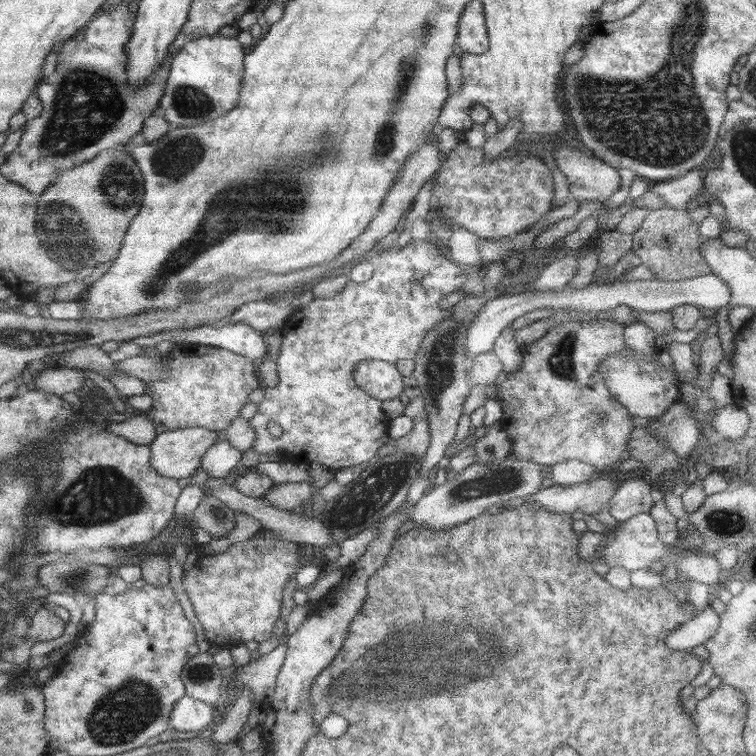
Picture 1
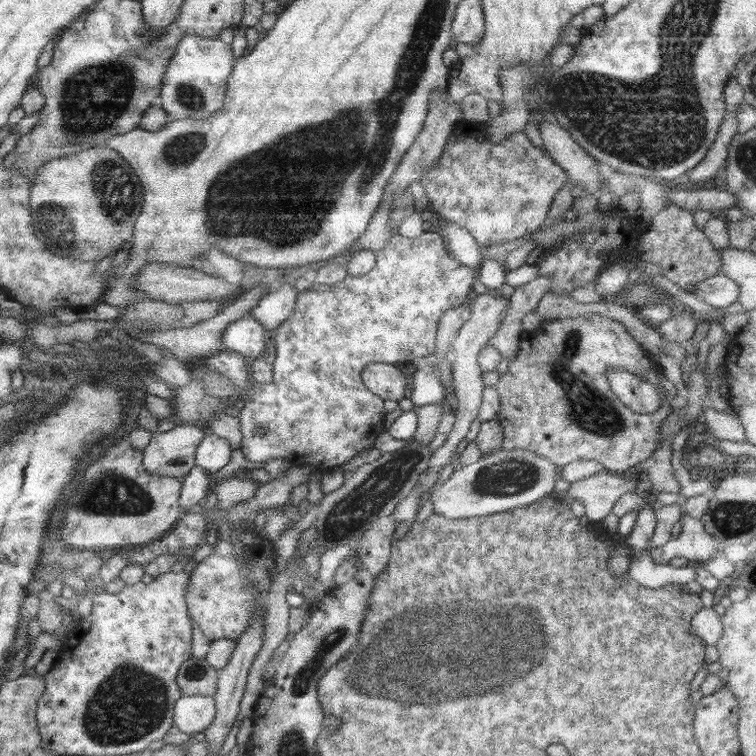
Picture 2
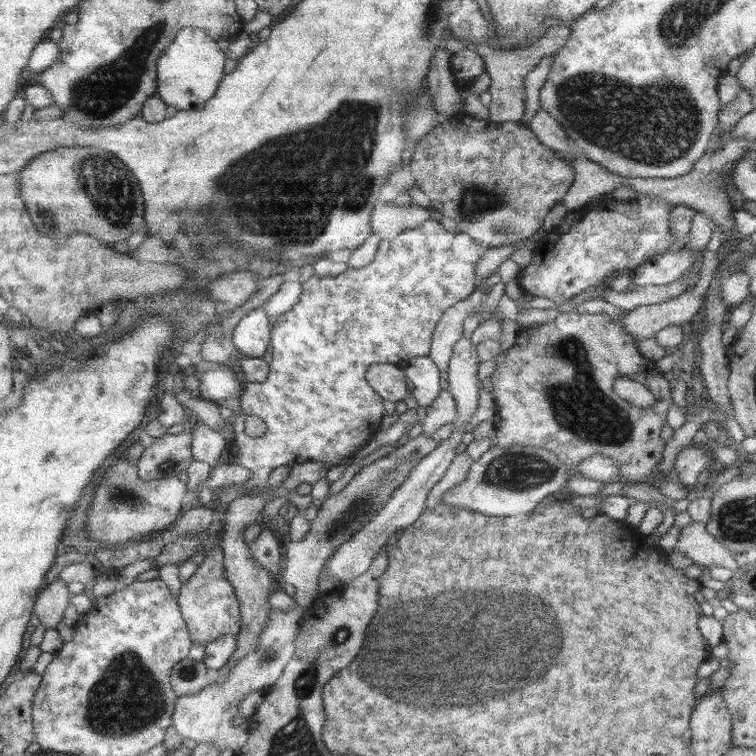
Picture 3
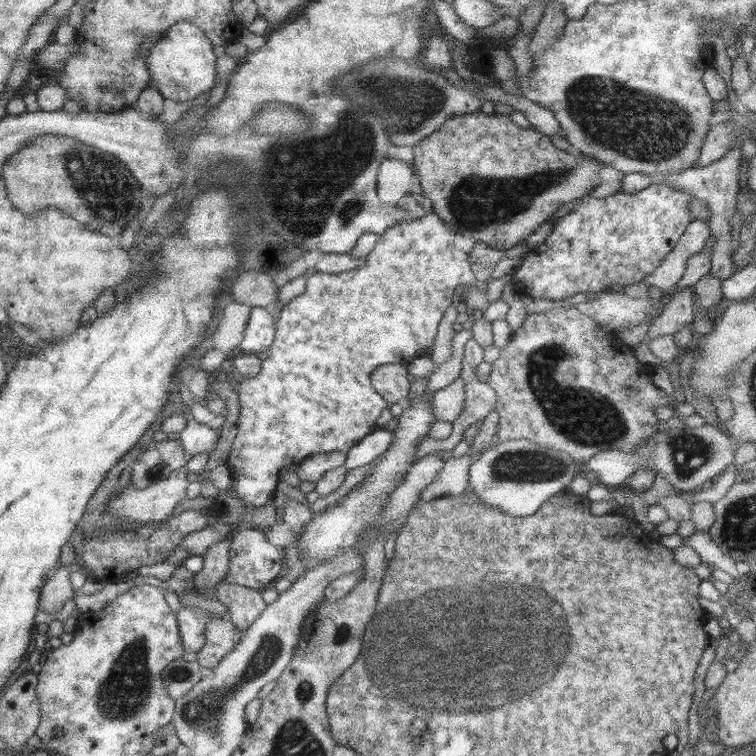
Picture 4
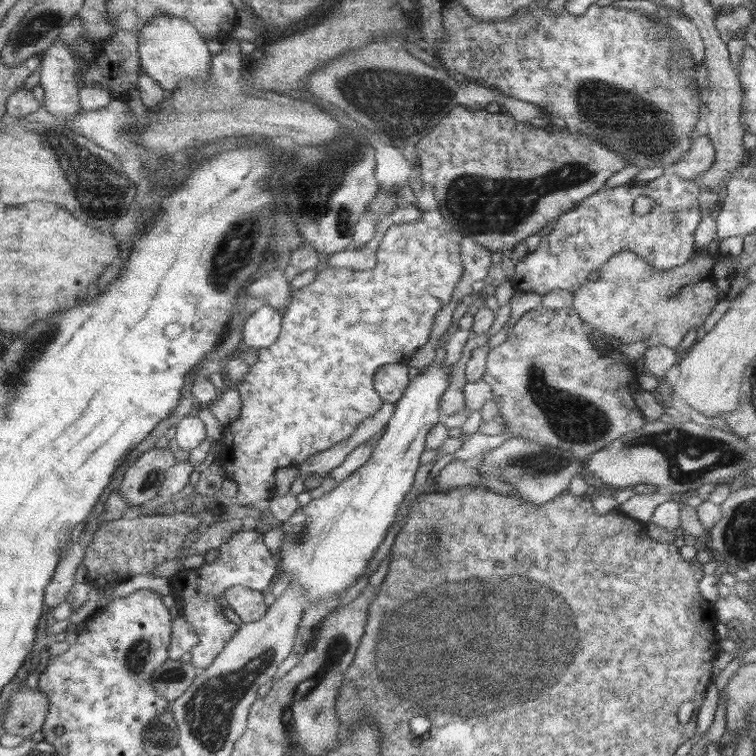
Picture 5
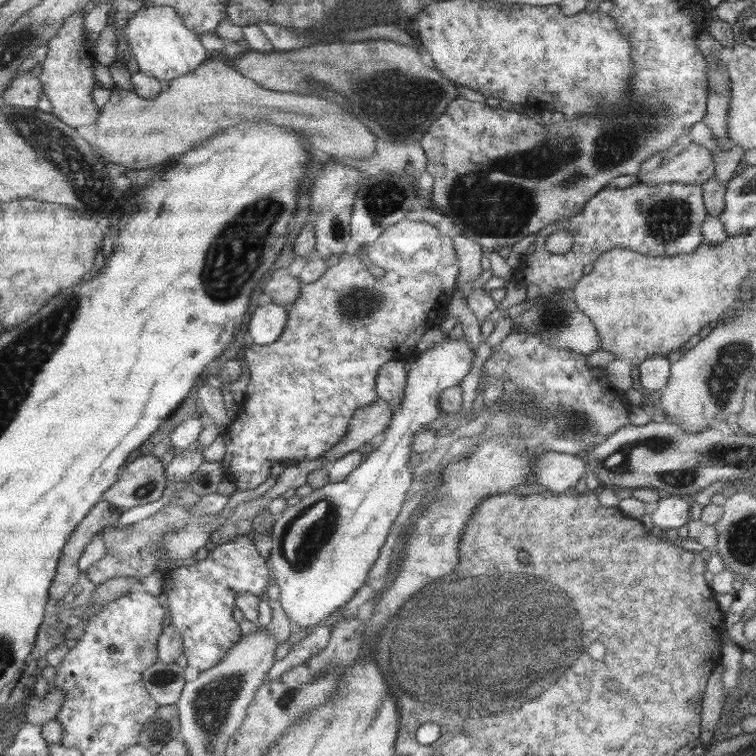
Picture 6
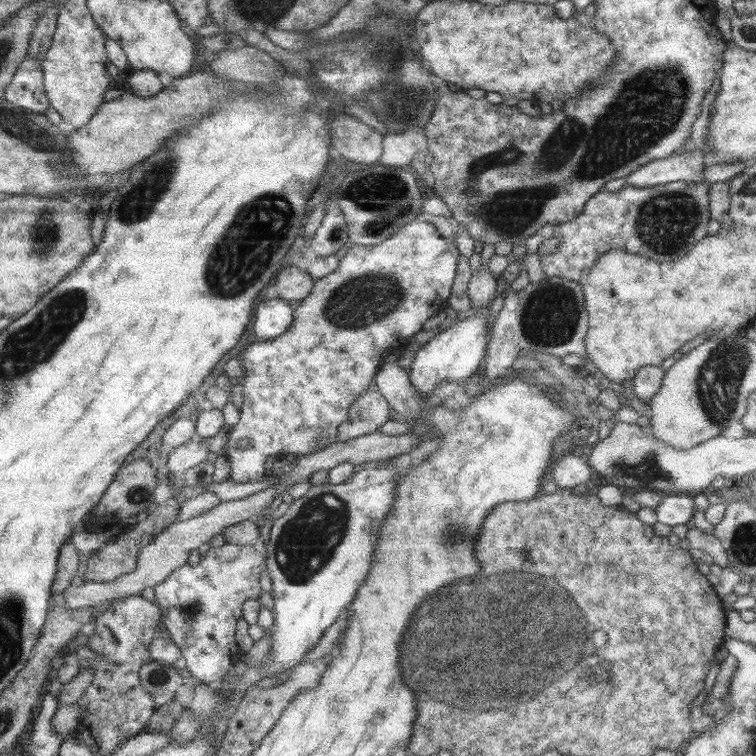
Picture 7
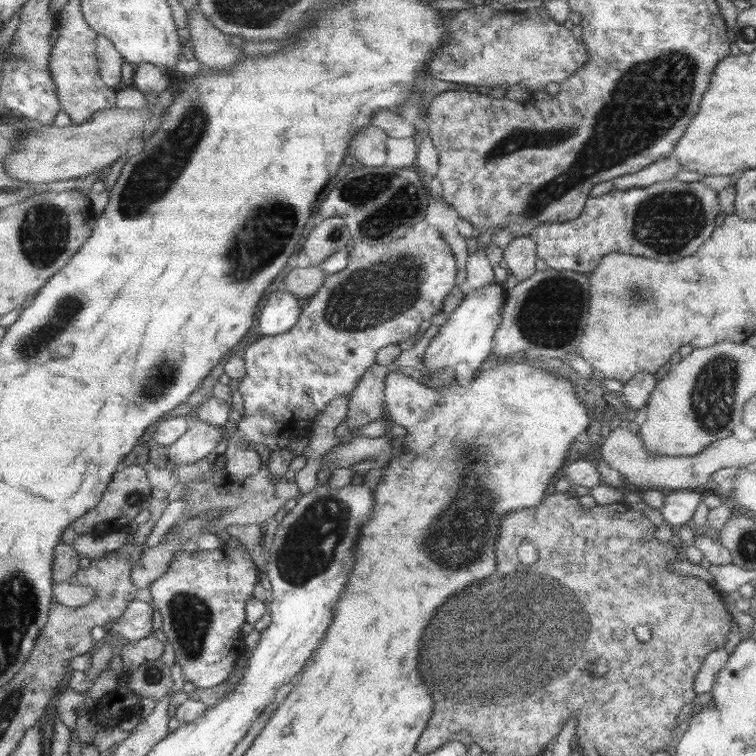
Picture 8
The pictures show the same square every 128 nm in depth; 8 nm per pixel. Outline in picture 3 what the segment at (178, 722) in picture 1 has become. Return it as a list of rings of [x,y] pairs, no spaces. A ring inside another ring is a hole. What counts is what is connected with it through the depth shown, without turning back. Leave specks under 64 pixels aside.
[[[296,601],[292,608],[286,610],[275,610],[271,607],[266,628],[260,633],[254,651],[241,657],[231,668],[231,673],[224,682],[214,682],[202,692],[178,697],[171,724],[176,732],[184,739],[195,740],[197,744],[206,743],[217,746],[219,751],[225,748],[233,751],[240,750],[248,740],[249,723],[248,720],[239,726],[234,726],[232,723],[232,720],[239,716],[238,704],[250,692],[267,689],[280,678],[284,667],[295,653],[294,642],[300,632],[300,622],[305,614],[308,614],[308,608],[300,607]]]

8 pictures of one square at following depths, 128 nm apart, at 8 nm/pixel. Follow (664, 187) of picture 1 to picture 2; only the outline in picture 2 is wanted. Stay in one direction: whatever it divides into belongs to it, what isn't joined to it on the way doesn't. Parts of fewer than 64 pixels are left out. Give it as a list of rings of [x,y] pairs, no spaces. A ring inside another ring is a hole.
[[[735,111],[732,115],[726,116],[718,128],[715,141],[708,150],[706,157],[694,169],[686,173],[690,185],[700,182],[700,180],[704,181],[705,178],[715,177],[723,171],[728,157],[729,144],[732,142],[732,137],[737,134],[736,114]]]

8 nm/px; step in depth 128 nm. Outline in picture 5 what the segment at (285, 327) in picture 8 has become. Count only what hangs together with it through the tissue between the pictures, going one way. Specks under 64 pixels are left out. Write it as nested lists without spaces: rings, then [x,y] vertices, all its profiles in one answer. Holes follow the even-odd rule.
[[[268,305],[261,306],[245,321],[242,342],[252,349],[272,346],[280,334],[282,319],[281,309]]]

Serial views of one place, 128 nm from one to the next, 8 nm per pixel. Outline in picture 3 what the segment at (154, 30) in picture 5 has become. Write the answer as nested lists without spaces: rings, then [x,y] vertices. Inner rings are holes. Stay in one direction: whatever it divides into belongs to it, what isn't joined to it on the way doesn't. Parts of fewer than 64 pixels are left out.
[[[197,27],[180,29],[172,43],[159,54],[157,64],[156,94],[166,104],[176,110],[191,110],[202,107],[208,99],[212,99],[223,80],[225,54],[217,42]]]

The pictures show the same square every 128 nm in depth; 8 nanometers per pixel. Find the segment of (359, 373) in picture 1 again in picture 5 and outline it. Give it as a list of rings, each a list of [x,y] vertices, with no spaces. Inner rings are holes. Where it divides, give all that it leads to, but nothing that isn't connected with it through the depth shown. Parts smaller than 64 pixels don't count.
[[[385,364],[374,375],[374,388],[383,401],[395,405],[407,389],[412,373],[413,371],[406,364]]]

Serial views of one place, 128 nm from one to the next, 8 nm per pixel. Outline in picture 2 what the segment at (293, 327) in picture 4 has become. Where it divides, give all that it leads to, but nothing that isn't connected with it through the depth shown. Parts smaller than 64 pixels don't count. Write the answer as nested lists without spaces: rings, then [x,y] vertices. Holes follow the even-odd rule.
[[[423,231],[416,238],[408,238],[401,234],[394,234],[388,244],[378,251],[375,251],[376,262],[374,268],[364,276],[346,275],[344,280],[336,284],[318,284],[314,281],[312,289],[298,294],[292,314],[276,328],[276,362],[273,366],[273,379],[270,384],[254,383],[250,385],[251,394],[242,410],[238,411],[237,418],[242,431],[241,451],[250,462],[268,462],[274,458],[282,458],[291,462],[292,466],[302,464],[315,465],[320,470],[328,470],[332,466],[340,466],[352,460],[358,454],[365,454],[373,448],[378,435],[385,429],[383,420],[387,412],[383,405],[383,399],[366,390],[366,386],[360,380],[360,372],[368,362],[383,362],[395,364],[397,362],[410,362],[414,358],[429,357],[436,350],[437,328],[442,315],[451,308],[458,308],[460,305],[469,302],[474,296],[473,284],[476,272],[466,265],[460,264],[454,256],[444,248],[441,233],[436,231]],[[253,388],[254,390],[252,391]],[[259,428],[265,428],[264,434],[258,433]]]

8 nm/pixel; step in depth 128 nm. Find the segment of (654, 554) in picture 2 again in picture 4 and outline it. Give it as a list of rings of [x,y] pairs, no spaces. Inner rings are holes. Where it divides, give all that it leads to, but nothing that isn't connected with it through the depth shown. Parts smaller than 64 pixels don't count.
[[[696,531],[692,536],[683,538],[683,549],[690,549],[696,552],[702,562],[706,565],[710,565],[712,568],[718,568],[728,572],[728,575],[732,575],[734,580],[742,584],[746,580],[746,576],[740,575],[740,572],[734,566],[734,559],[730,556],[726,556],[712,540],[707,532]]]

